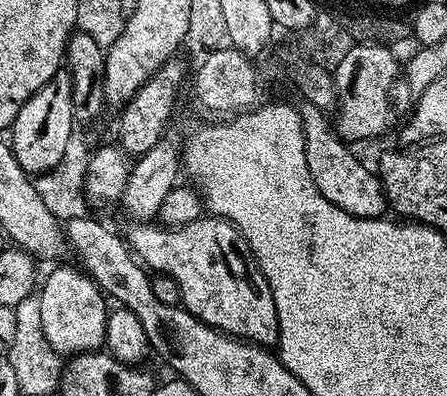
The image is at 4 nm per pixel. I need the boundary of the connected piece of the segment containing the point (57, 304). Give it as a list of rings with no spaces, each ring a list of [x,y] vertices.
[[[60,266],[57,270],[50,271],[48,279],[45,282],[43,279],[38,290],[42,304],[43,340],[61,356],[99,351],[104,346],[106,320],[110,309],[104,291],[83,269],[72,266]]]

